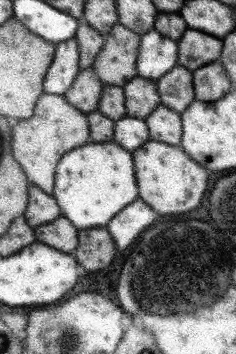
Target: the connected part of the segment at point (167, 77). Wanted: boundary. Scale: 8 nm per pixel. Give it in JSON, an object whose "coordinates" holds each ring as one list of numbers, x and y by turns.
{"coordinates":[[175,65,157,81,158,96,161,105,181,114,194,102,193,73]]}

